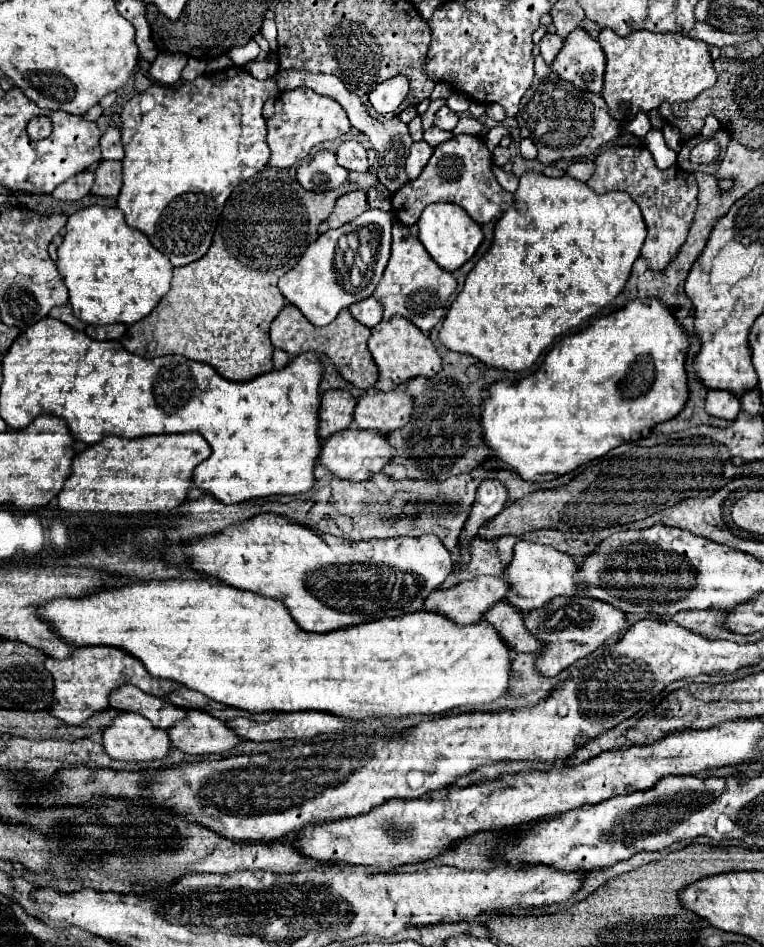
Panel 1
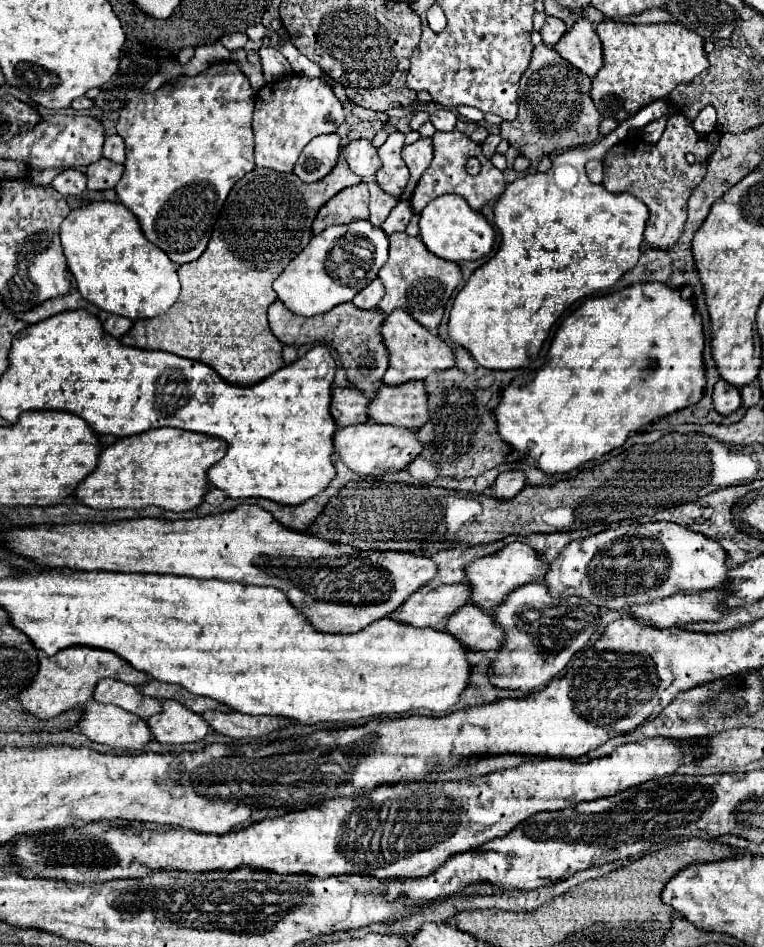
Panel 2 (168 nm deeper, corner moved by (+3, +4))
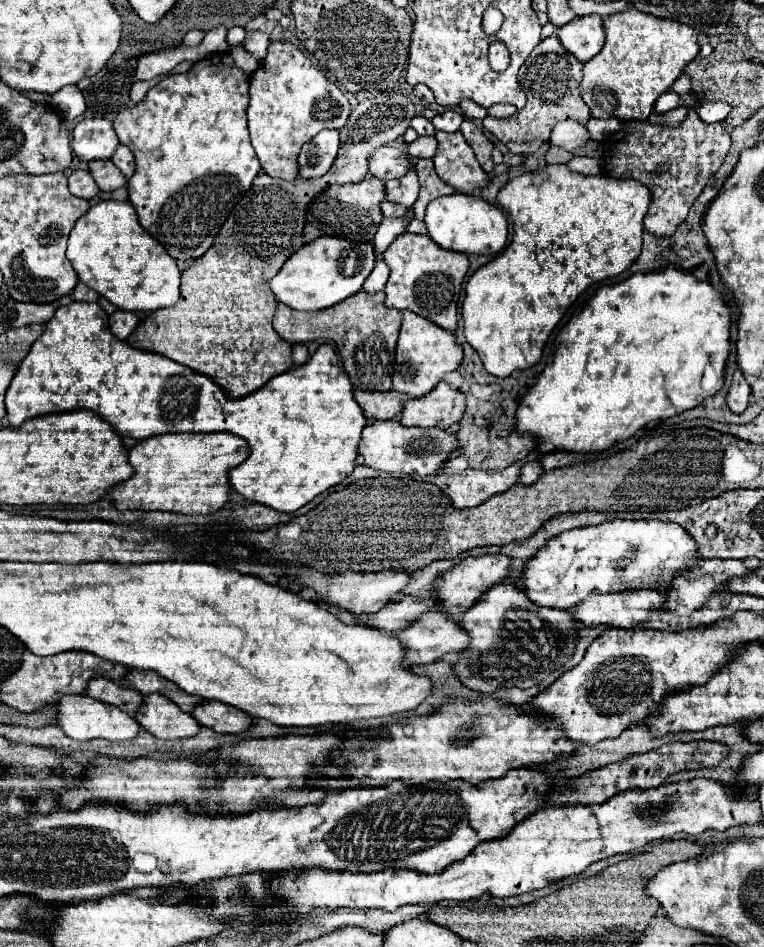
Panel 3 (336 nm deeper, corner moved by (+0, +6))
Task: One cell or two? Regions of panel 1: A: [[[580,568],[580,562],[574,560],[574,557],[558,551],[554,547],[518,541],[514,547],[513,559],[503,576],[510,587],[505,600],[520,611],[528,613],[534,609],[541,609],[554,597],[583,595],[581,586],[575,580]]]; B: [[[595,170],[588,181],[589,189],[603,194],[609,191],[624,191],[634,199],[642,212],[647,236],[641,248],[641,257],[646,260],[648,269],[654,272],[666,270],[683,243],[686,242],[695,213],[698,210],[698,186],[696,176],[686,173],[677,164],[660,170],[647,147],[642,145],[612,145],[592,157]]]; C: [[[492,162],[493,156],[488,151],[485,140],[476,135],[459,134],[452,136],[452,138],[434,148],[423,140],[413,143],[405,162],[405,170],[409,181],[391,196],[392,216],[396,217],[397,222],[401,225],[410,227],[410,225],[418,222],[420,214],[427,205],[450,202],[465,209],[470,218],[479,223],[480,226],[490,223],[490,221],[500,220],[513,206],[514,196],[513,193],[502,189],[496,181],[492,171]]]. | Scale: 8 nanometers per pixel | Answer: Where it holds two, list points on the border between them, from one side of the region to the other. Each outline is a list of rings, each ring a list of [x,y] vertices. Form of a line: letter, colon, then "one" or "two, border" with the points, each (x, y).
A: one
B: one
C: two, border (433, 148), (424, 167), (415, 178), (409, 180)

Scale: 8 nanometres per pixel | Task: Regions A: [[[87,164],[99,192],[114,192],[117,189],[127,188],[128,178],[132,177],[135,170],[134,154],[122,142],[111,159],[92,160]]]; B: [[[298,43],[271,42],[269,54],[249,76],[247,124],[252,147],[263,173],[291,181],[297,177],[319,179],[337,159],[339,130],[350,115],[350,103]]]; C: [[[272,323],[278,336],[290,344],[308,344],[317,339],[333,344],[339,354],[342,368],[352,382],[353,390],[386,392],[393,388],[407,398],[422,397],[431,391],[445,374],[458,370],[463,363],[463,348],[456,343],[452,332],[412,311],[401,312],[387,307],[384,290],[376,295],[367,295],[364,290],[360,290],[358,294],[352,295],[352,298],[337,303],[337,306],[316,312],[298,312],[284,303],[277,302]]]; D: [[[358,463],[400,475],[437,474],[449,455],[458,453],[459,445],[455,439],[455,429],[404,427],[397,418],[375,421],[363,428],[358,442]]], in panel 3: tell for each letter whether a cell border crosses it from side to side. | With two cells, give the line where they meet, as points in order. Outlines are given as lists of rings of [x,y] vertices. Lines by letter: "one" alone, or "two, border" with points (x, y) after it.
A: two, border (111, 159), (111, 162), (127, 178)
B: two, border (338, 130), (323, 128), (301, 147), (296, 157), (299, 175)
C: two, border (401, 312), (391, 375), (392, 387)
D: one

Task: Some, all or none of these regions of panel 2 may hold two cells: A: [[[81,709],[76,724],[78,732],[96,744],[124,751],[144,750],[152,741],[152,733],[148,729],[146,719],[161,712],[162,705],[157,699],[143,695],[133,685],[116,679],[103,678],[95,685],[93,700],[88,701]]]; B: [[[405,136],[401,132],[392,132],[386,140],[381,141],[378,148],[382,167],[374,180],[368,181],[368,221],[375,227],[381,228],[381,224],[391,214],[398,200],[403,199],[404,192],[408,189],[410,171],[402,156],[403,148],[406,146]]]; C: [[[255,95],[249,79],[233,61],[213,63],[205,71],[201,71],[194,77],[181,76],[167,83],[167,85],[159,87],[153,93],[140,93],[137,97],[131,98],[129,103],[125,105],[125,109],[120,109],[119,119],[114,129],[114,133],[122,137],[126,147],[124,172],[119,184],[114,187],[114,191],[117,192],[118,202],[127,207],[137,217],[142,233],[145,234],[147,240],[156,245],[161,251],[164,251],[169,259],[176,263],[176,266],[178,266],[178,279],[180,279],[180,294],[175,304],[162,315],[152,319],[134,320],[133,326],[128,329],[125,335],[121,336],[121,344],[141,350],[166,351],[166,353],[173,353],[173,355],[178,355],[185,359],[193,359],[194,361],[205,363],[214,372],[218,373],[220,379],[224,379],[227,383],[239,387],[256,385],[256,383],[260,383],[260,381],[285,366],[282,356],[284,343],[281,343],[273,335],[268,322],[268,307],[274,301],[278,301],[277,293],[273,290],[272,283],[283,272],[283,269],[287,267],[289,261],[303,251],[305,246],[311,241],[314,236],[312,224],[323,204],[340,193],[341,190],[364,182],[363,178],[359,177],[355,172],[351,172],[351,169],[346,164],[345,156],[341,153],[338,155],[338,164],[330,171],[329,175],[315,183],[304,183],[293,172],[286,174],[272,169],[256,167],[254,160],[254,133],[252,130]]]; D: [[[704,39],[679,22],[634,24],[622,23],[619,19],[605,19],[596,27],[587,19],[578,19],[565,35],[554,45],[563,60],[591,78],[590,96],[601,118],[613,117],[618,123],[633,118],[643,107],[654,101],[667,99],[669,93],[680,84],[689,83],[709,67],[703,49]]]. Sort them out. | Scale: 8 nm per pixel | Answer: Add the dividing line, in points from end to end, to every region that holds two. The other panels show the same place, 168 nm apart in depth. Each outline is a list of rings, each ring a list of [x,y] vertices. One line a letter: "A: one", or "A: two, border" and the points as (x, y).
A: two, border (93, 700), (115, 704), (145, 720)
B: two, border (375, 180), (375, 183), (384, 192), (397, 200)
C: two, border (256, 168), (246, 172), (230, 188), (201, 255), (197, 259), (178, 266)
D: two, border (596, 27), (595, 31), (601, 41), (602, 65), (592, 78)

